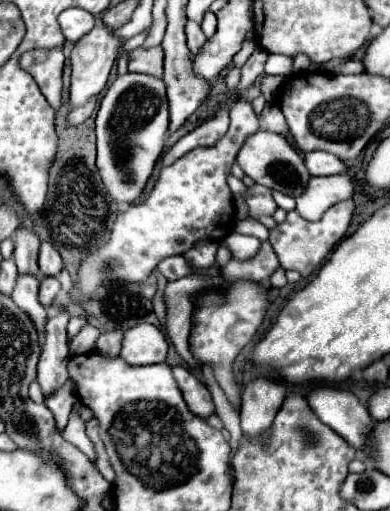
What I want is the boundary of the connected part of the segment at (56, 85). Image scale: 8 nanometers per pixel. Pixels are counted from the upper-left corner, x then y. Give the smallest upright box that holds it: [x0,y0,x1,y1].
[20,50,64,110]

